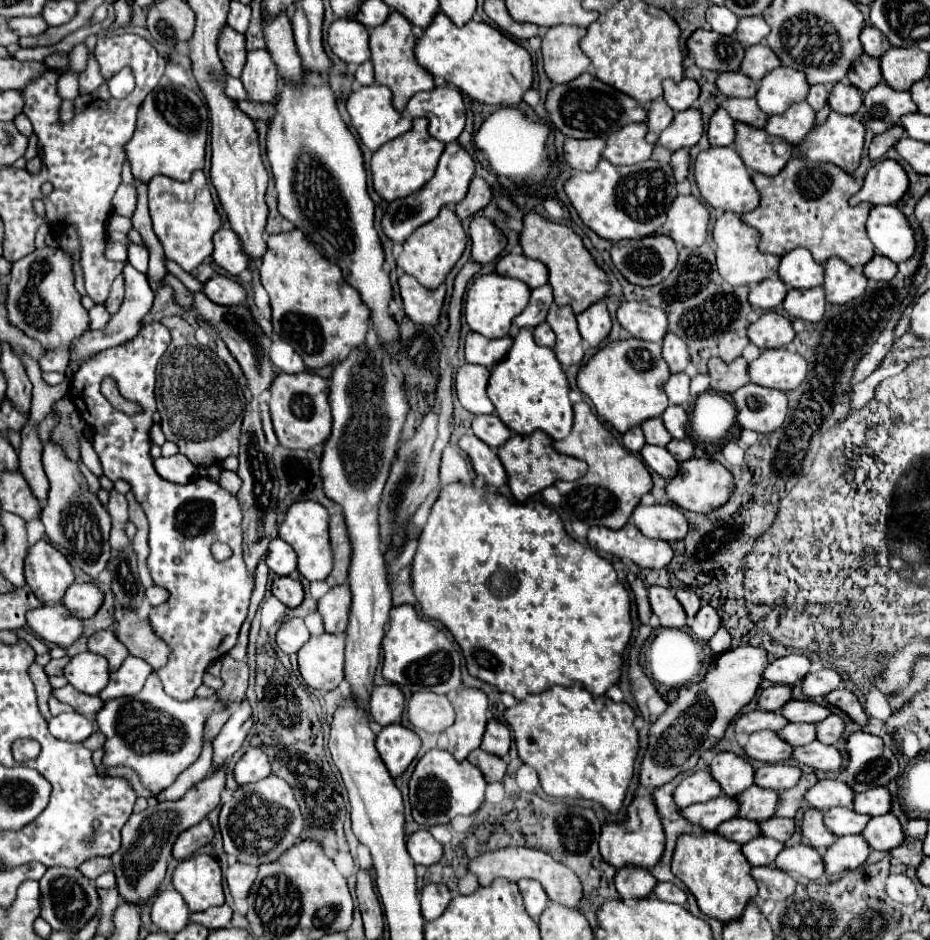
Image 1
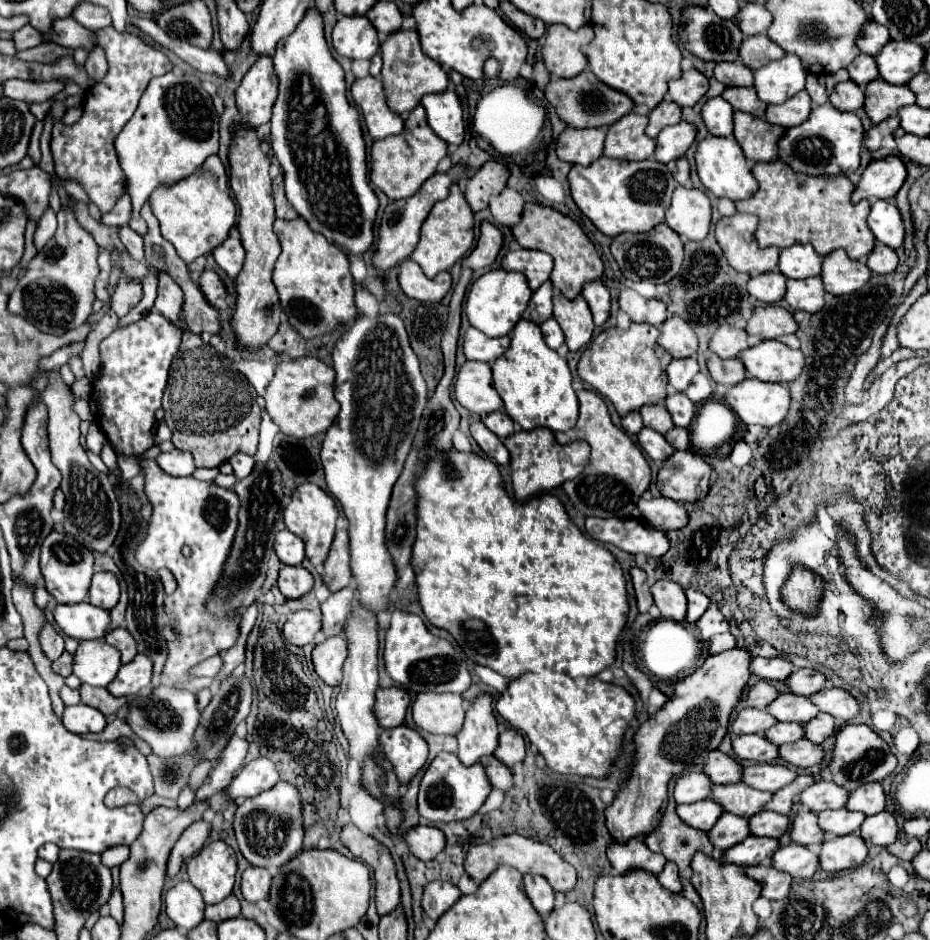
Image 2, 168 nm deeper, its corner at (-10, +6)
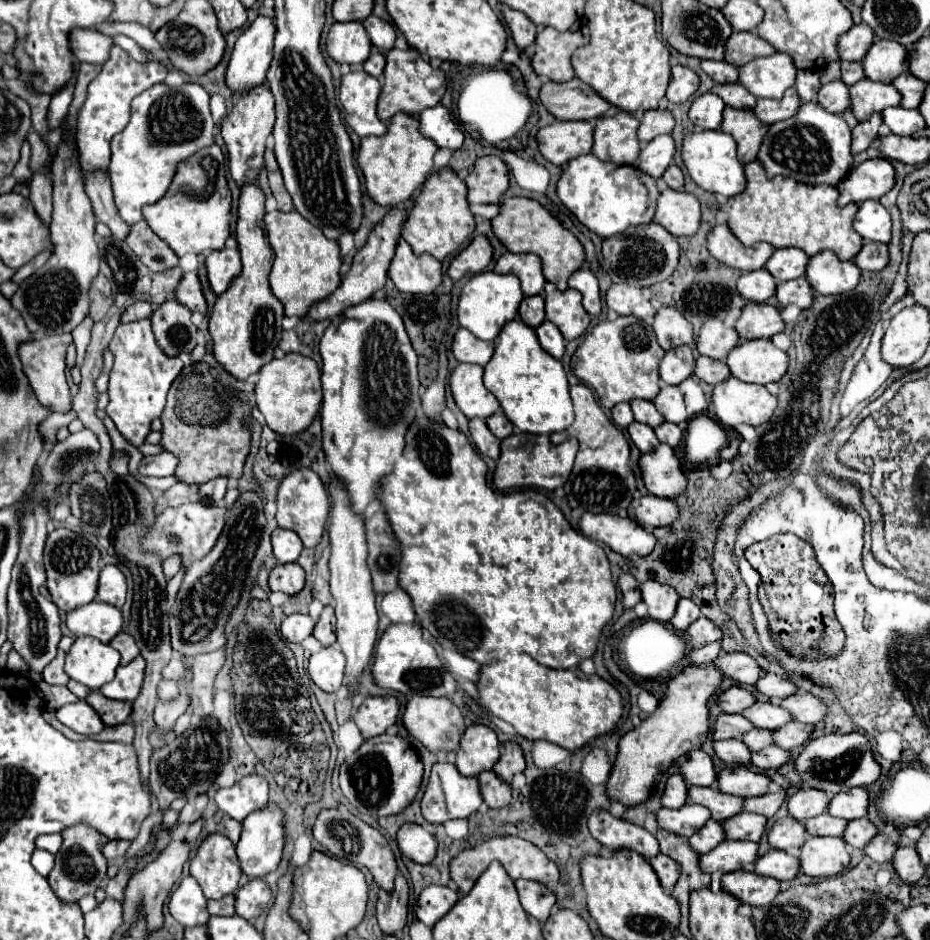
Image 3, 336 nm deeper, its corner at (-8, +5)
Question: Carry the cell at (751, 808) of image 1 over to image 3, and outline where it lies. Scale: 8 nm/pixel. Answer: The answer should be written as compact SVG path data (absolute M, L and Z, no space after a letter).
M690 786L688 788L688 800L692 804L700 804L706 806L712 812L712 818L716 822L722 822L734 814L738 814L742 810L744 800L738 796L730 796L730 794L722 794L720 790L716 790L714 786L702 788L702 786Z

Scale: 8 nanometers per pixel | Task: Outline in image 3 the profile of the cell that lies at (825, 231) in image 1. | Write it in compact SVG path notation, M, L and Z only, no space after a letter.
M748 162L746 170L746 190L722 206L728 214L728 228L744 246L756 242L768 242L774 248L794 246L804 250L808 256L818 254L820 250L832 250L840 260L850 260L862 248L862 238L852 228L854 214L858 212L856 204L840 208L836 204L838 190L828 184L802 184L784 176L766 178L758 162Z

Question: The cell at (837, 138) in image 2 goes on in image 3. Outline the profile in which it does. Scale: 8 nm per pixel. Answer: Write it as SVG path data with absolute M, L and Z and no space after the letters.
M816 100L802 102L798 114L786 122L776 122L768 128L766 138L758 150L758 162L764 166L766 176L788 176L804 184L830 184L836 186L852 168L850 154L850 128L838 116L826 112Z

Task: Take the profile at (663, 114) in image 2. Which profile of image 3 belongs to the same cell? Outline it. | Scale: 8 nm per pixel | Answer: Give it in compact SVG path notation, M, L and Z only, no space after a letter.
M646 110L638 126L640 142L650 142L660 134L670 134L674 128L674 118L668 110Z

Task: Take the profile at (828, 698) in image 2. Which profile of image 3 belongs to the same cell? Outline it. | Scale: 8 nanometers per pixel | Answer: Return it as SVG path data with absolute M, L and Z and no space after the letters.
M796 692L790 698L784 698L780 706L790 712L792 720L798 720L804 724L816 724L826 716L826 706L808 692Z

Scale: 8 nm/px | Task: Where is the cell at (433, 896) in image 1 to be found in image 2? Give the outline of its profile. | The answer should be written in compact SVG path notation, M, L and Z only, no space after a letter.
M432 881L424 887L424 897L422 897L422 909L430 919L438 919L442 913L446 913L458 899L460 899L460 889L452 883L446 881Z

